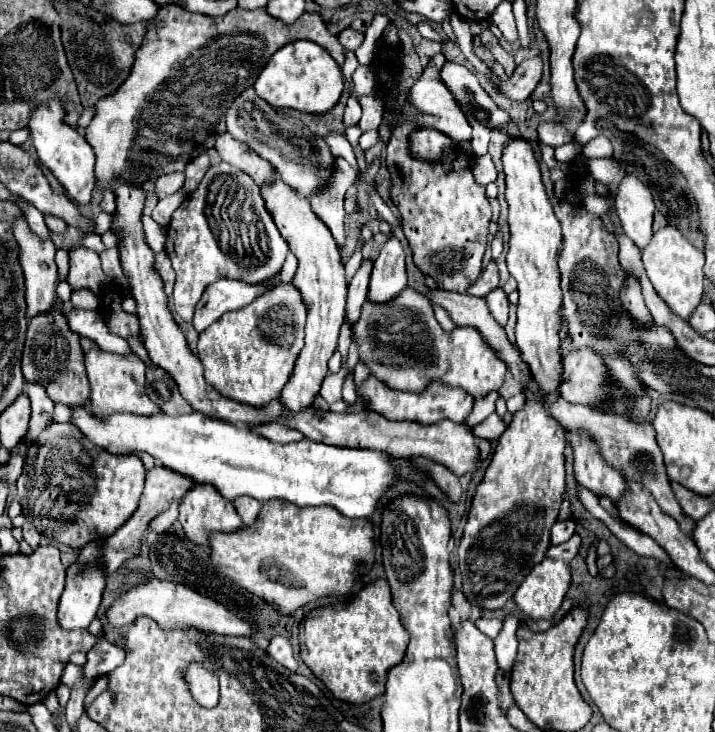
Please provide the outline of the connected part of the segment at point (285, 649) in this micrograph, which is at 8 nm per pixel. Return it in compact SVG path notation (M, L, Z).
M282 635L272 637L270 647L268 647L268 655L270 655L272 659L276 659L280 665L288 667L290 671L296 671L296 669L298 669L298 663L296 663L296 659L294 659L294 649L292 649L290 641L288 641L286 637L282 637Z

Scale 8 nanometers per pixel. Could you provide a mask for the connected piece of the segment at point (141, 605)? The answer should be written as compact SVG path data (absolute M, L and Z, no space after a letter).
M148 581L142 583L130 591L126 591L118 601L114 601L108 611L106 611L106 621L110 627L118 629L118 627L126 627L134 621L134 617L138 615L148 615L154 621L158 621L162 627L166 629L200 629L206 633L218 633L218 635L242 635L242 637L252 637L254 629L240 619L236 613L232 613L230 609L226 609L224 605L216 603L214 599L208 599L196 591L192 591L190 587L182 585L182 583L172 583L172 581Z

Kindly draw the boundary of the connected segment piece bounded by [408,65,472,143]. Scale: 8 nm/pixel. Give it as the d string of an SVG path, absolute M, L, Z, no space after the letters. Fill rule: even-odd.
M428 65L420 79L414 83L410 89L408 99L424 113L438 115L438 131L447 134L452 141L470 141L472 129L470 123L466 121L466 115L462 109L458 109L458 103L454 97L450 97L450 91L446 89L442 77L440 77L440 67Z

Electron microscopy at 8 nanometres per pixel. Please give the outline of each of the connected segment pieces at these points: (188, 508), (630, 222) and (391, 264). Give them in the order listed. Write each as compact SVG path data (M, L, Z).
M194 485L182 499L180 523L186 537L194 545L208 547L208 535L214 531L236 533L242 529L242 519L238 517L232 501L218 495L212 485Z
M626 175L618 185L616 213L622 231L634 241L637 247L644 249L652 237L654 199L650 189L634 175Z
M390 237L382 247L380 255L372 265L368 301L386 303L398 297L406 287L406 267L404 267L404 249L396 237Z

